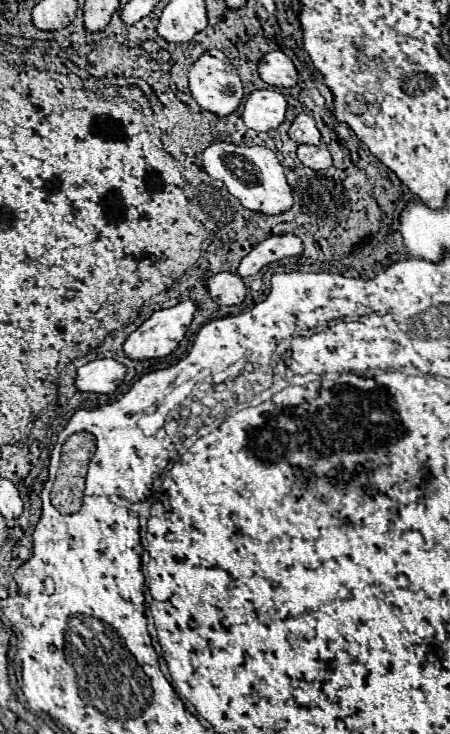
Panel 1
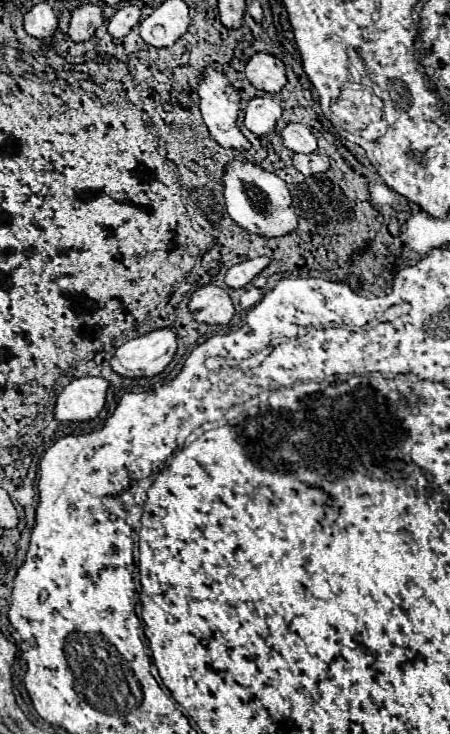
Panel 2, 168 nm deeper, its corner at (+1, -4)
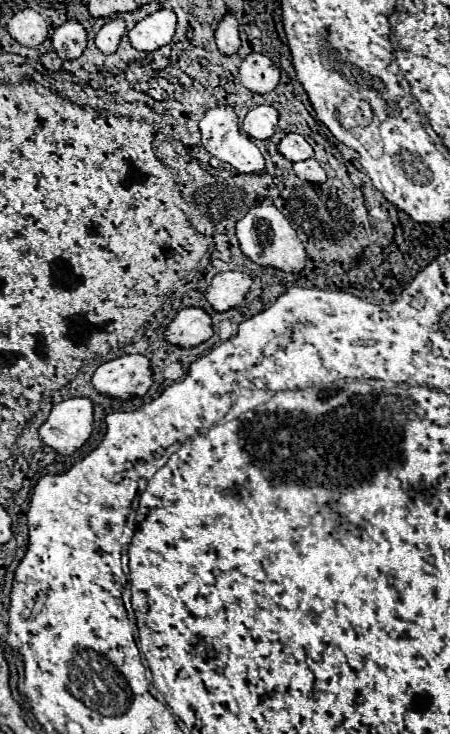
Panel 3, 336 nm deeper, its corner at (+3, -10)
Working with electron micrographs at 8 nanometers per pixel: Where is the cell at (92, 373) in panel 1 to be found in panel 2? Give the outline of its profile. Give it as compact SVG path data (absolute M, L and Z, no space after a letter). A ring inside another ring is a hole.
M82 376L74 378L56 402L56 420L74 420L84 422L98 416L106 404L108 380L102 376Z

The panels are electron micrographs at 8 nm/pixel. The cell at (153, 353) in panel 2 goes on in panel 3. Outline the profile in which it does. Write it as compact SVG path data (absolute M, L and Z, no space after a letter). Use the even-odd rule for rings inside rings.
M140 354L110 360L96 368L92 374L92 386L98 394L108 398L128 400L134 396L144 396L152 386L150 362Z

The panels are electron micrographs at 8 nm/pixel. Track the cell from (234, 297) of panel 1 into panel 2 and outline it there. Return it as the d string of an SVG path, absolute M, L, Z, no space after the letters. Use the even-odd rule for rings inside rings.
M206 284L198 288L190 298L190 312L198 322L228 324L234 316L234 304L228 288Z

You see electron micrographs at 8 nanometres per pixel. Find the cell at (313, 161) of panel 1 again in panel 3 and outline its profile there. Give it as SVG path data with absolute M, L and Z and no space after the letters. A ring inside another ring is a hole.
M314 158L296 162L296 164L294 164L294 172L296 172L296 176L298 176L300 180L308 180L308 182L314 182L314 184L326 182L326 172L322 170L322 166L320 166Z

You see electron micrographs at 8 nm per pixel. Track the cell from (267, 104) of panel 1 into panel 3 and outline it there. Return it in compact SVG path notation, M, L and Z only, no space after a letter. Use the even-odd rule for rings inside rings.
M256 106L244 118L244 132L250 138L266 140L274 134L278 124L278 112L272 106Z

